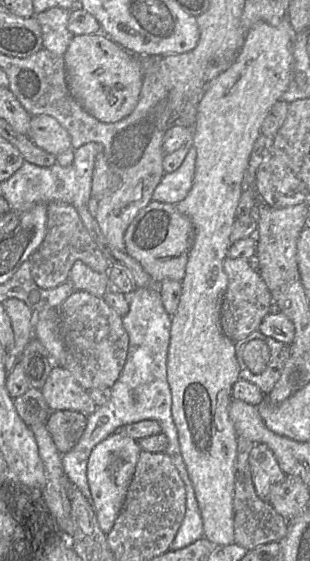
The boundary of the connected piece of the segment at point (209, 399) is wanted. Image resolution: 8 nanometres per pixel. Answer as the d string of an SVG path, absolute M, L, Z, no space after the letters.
M288 19L275 26L265 22L254 24L246 32L244 44L234 62L207 85L199 97L196 121L192 127L191 147L196 151L192 188L187 197L175 205L178 211L192 222L195 236L185 276L181 281L180 301L171 319L167 380L171 390L171 412L177 429L180 452L193 484L203 521L203 538L216 545L234 544L233 495L238 435L228 409L232 400L232 386L239 379L240 373L234 342L223 333L220 323L222 300L228 285L223 262L232 244L230 234L241 193L246 188L246 170L255 141L261 134L265 117L272 106L281 100L292 77L293 38L294 32Z

